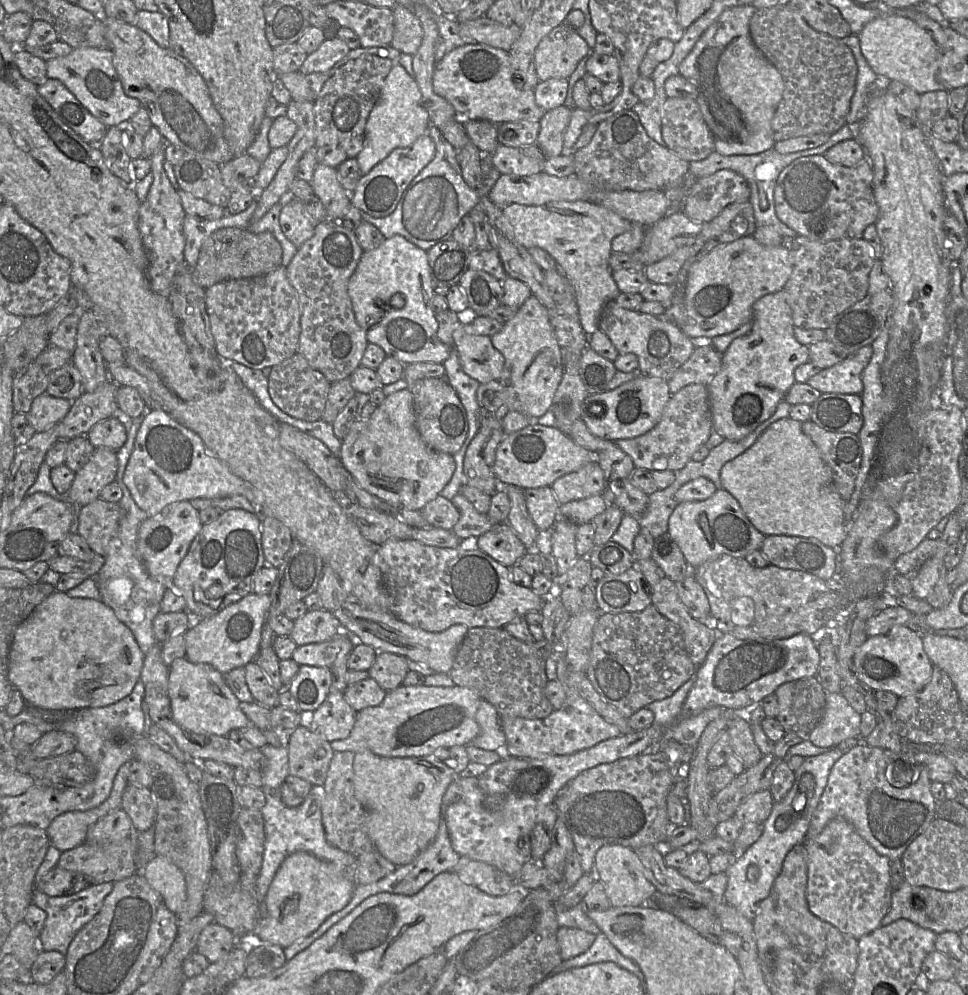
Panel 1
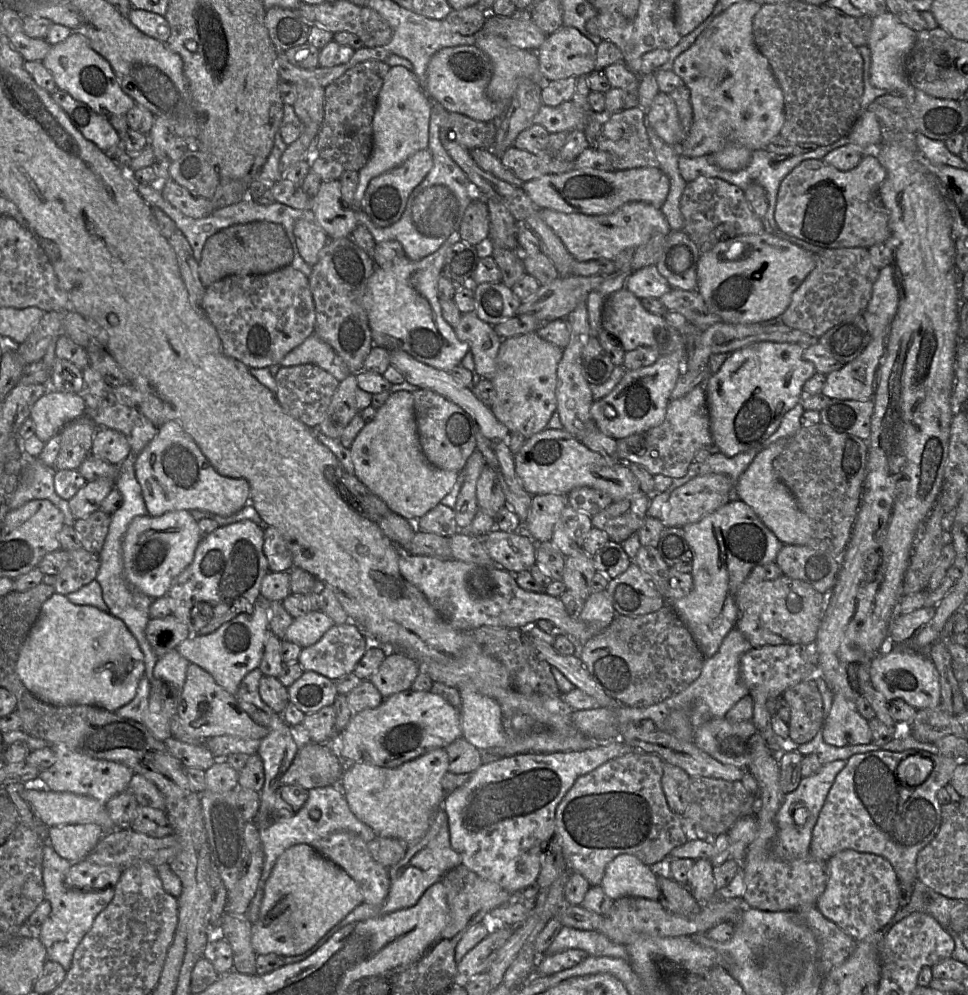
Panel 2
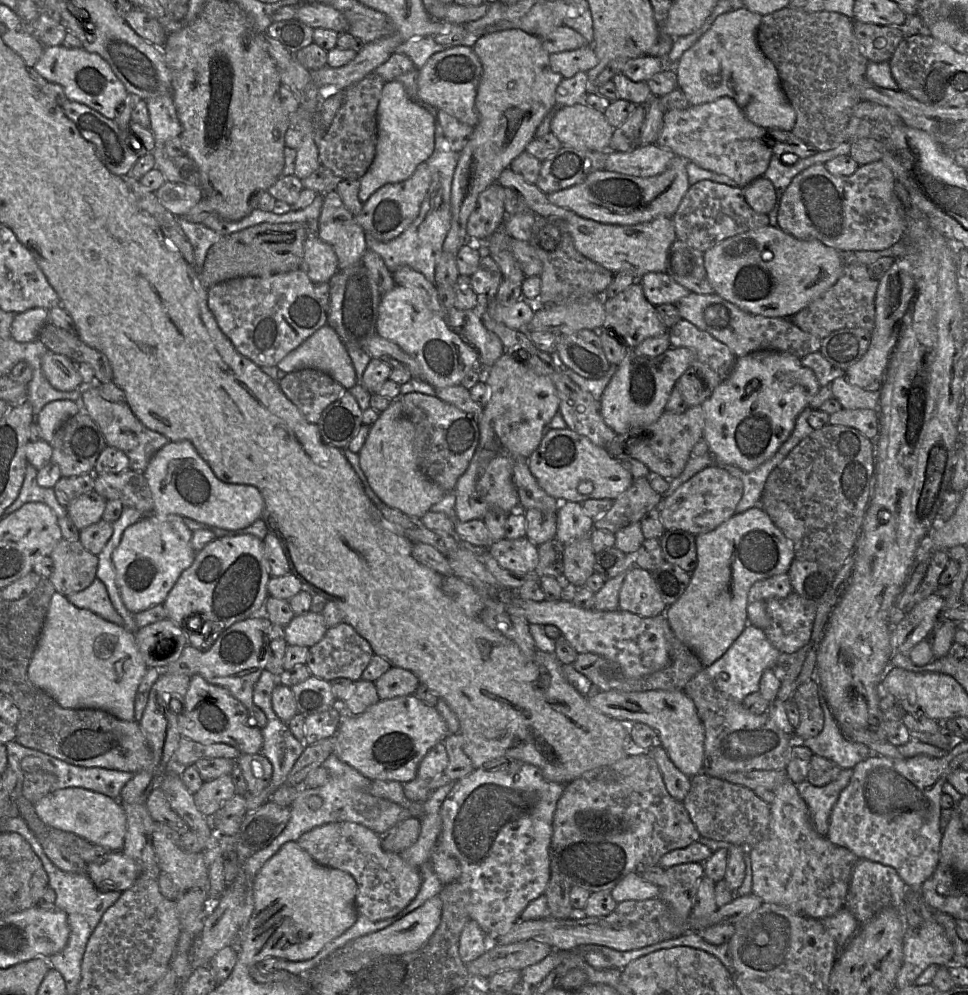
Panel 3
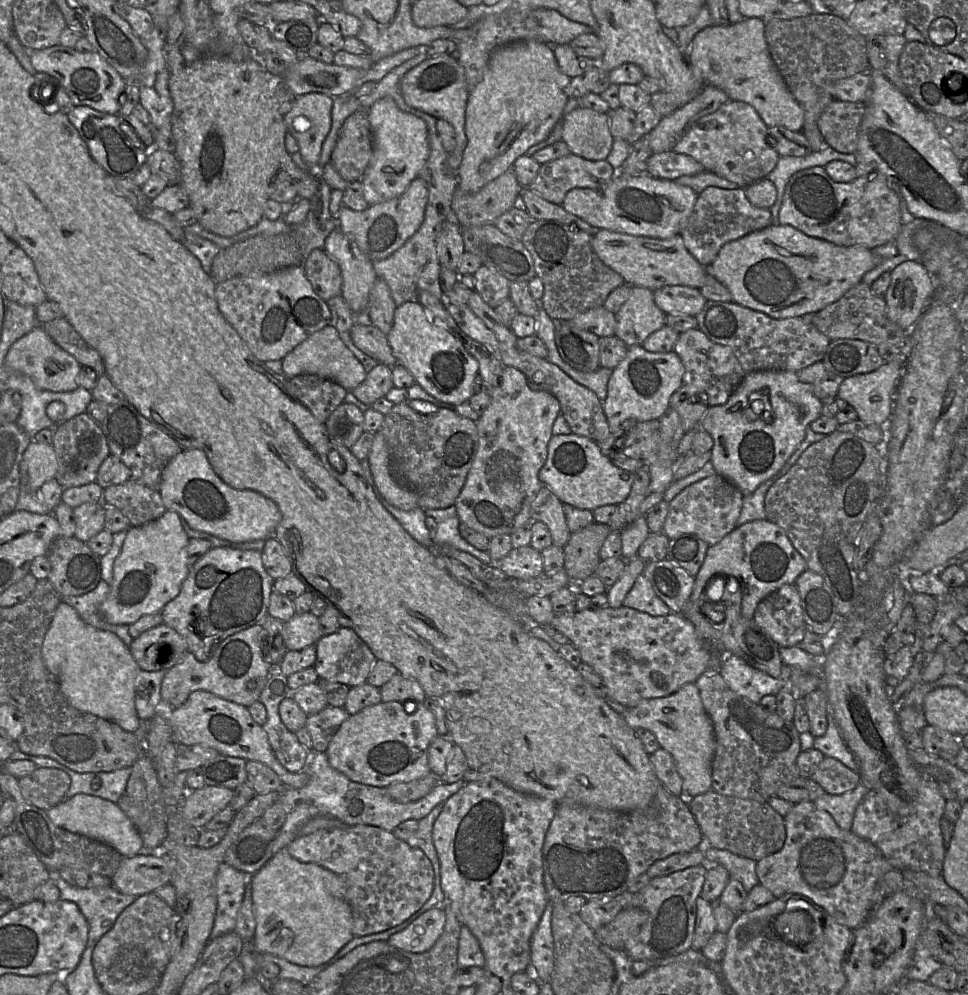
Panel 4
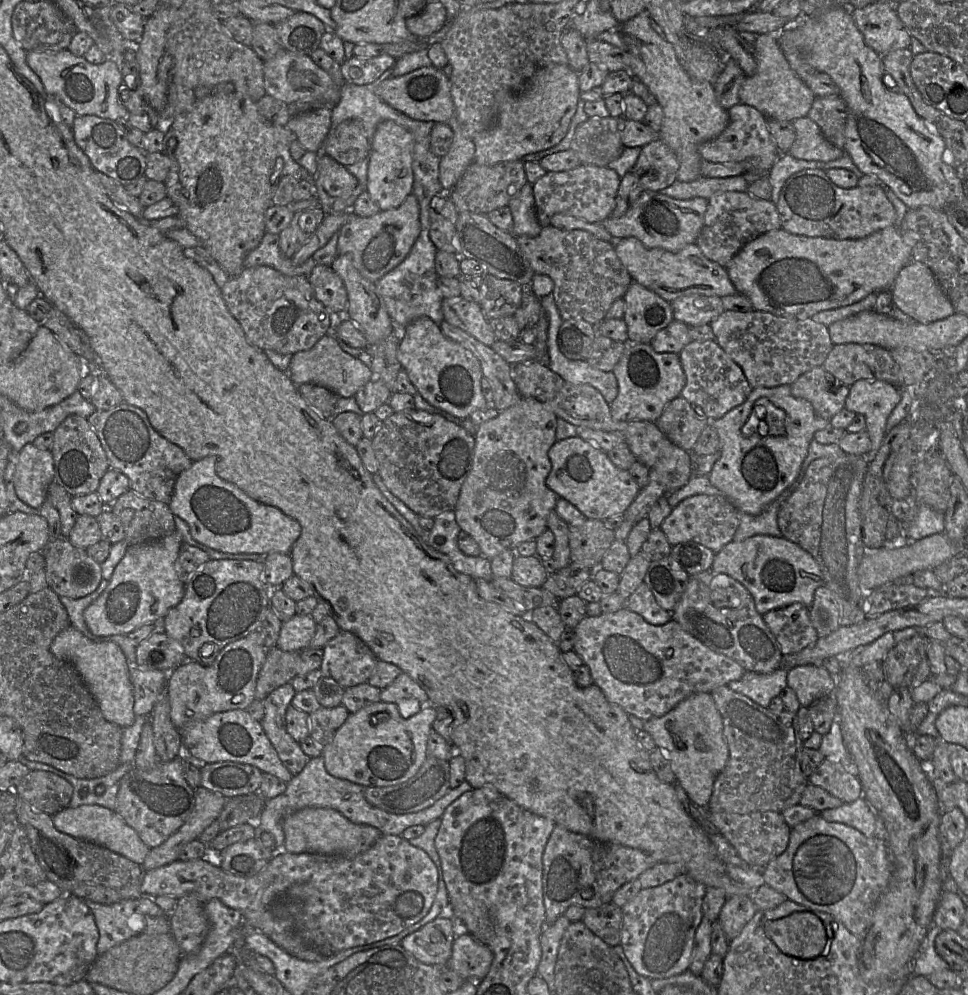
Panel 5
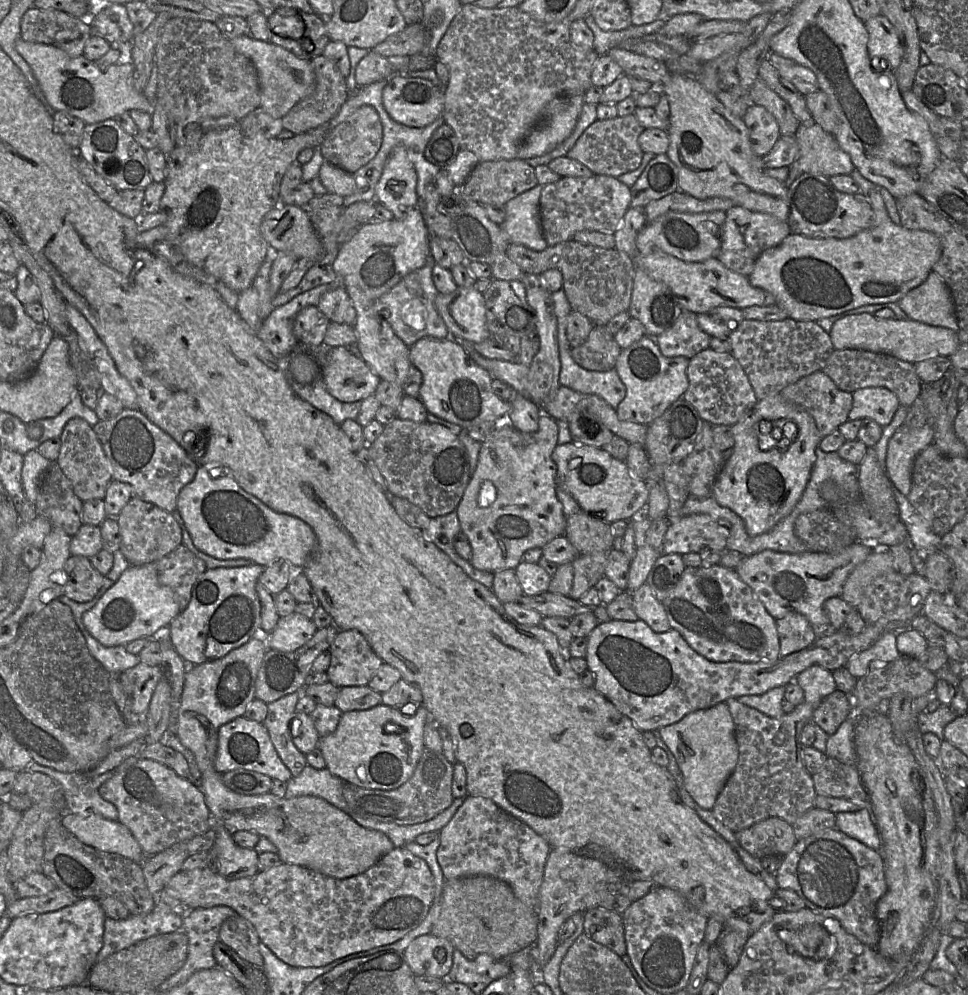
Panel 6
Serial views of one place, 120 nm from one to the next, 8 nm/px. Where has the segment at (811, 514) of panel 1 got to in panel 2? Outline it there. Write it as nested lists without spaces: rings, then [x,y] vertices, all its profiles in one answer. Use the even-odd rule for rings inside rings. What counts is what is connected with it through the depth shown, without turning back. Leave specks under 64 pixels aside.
[[[782,438],[761,450],[736,484],[737,494],[783,544],[806,545],[814,536],[813,521],[797,505],[790,490],[779,480],[773,461],[787,447],[790,438]]]

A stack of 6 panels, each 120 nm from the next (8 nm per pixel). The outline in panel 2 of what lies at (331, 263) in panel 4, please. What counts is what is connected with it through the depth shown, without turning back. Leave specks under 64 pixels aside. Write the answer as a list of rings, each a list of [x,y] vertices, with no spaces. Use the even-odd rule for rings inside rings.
[[[312,218],[297,220],[293,234],[301,257],[312,267],[318,262],[320,253],[330,238]]]

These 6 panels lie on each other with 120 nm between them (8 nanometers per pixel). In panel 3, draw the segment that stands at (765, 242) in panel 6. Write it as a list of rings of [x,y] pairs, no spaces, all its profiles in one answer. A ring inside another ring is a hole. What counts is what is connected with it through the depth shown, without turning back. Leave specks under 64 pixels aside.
[[[710,180],[689,187],[672,219],[677,238],[702,253],[727,238],[769,225],[768,215],[757,213],[746,202],[744,188]]]

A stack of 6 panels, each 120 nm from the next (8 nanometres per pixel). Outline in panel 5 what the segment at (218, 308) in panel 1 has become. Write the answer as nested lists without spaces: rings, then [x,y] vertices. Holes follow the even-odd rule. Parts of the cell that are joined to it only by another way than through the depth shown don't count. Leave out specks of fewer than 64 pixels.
[[[269,266],[244,268],[239,275],[230,277],[221,292],[228,310],[241,325],[247,339],[261,350],[273,350],[287,355],[308,350],[324,335],[335,336],[335,329],[341,320],[342,314],[330,313],[316,298],[307,277],[287,276]]]

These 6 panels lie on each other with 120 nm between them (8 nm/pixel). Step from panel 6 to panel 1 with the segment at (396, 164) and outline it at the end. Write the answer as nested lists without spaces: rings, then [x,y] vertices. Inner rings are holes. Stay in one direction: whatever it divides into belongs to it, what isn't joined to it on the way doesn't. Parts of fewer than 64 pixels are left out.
[[[394,65],[366,123],[364,146],[357,156],[361,176],[368,174],[394,149],[412,145],[420,136],[428,133],[429,126],[428,112],[422,104],[422,94],[416,79],[410,76],[404,67]]]

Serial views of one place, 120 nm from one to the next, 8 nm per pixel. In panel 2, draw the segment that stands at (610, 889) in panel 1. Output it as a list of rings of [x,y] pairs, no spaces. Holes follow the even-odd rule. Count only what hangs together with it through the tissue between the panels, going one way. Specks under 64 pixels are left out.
[[[621,854],[606,867],[601,884],[613,901],[621,897],[658,900],[660,889],[656,873],[636,856]]]

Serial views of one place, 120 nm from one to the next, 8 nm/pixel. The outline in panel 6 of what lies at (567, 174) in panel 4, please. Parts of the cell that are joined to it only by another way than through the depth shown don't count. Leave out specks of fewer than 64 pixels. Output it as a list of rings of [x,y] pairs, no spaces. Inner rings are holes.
[[[592,175],[589,178],[561,177],[555,183],[543,186],[540,197],[540,226],[548,246],[572,240],[577,232],[588,230],[614,234],[626,211],[630,208],[630,188],[618,178]]]

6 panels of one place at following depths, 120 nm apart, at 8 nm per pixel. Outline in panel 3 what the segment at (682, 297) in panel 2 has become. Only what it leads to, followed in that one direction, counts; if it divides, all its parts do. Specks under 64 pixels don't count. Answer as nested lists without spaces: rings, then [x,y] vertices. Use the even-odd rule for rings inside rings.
[[[691,292],[680,299],[675,306],[682,319],[725,344],[737,358],[756,351],[773,350],[787,352],[801,359],[820,351],[821,340],[801,330],[790,318],[750,314],[715,293],[704,295]]]

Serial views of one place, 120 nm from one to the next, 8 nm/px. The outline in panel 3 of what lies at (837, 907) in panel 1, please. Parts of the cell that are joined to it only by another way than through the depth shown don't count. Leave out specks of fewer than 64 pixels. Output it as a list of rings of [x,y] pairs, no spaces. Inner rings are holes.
[[[859,859],[852,871],[844,909],[854,916],[859,925],[862,925],[884,908],[893,907],[902,910],[906,894],[907,886],[894,868],[867,859]]]

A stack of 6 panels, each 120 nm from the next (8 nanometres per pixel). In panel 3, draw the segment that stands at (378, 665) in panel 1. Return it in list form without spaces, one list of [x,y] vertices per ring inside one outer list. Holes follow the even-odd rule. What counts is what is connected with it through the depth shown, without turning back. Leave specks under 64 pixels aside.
[[[392,665],[374,683],[383,700],[414,694],[420,681],[410,670]]]

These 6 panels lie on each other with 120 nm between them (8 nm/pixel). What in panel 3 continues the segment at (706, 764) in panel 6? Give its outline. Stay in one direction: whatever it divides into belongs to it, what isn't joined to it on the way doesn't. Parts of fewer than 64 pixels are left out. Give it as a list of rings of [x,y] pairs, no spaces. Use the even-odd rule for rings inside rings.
[[[684,690],[644,692],[600,691],[588,697],[589,704],[618,720],[644,723],[658,733],[658,744],[668,753],[675,766],[690,778],[703,772],[705,732],[693,700]]]

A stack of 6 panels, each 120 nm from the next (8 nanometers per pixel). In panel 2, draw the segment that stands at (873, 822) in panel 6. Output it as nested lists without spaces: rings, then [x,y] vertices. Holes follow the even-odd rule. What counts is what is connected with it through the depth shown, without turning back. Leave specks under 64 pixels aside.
[[[845,760],[824,763],[816,774],[802,777],[798,787],[794,791],[785,794],[775,817],[777,836],[774,851],[778,857],[784,860],[794,860],[809,855],[812,831],[819,817],[819,813],[835,777],[845,765]]]

